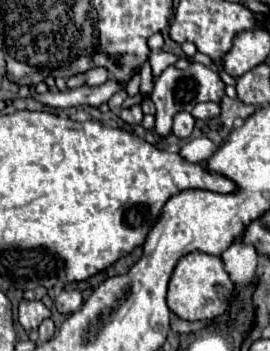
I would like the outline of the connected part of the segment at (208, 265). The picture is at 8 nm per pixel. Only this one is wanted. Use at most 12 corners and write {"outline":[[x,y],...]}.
{"outline":[[191,252],[167,306],[189,322],[227,314],[235,286],[219,256]]}

